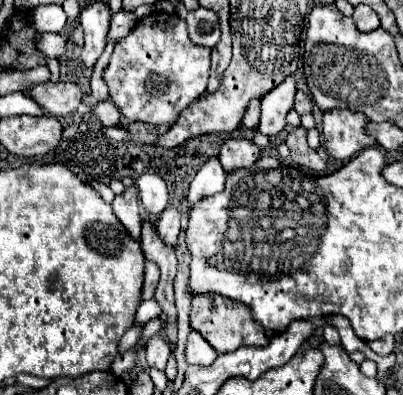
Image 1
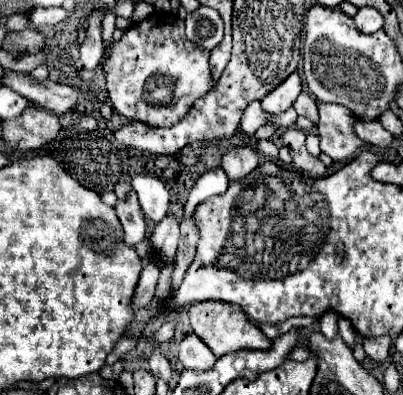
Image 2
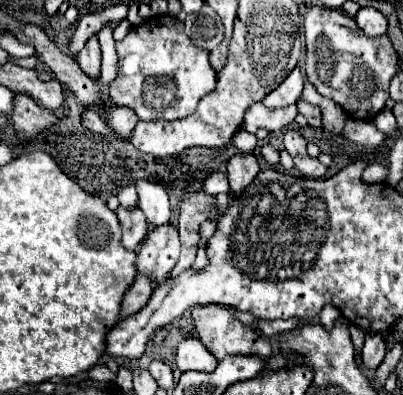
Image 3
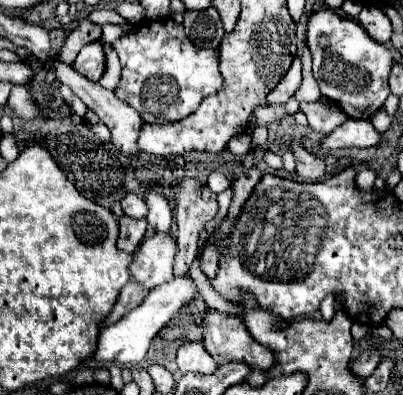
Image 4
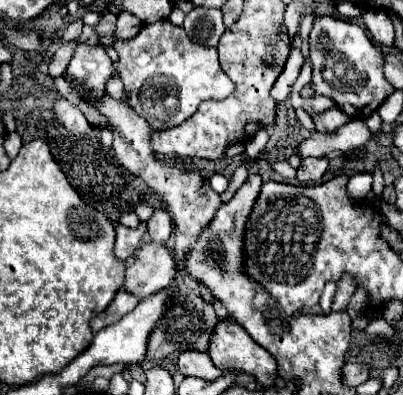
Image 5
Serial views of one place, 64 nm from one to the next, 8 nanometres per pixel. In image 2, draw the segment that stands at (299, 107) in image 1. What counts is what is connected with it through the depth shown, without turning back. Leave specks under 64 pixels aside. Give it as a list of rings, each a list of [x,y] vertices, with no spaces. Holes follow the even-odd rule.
[[[302,92],[298,96],[298,100],[294,102],[294,108],[300,116],[306,116],[308,120],[312,120],[314,124],[318,124],[318,108],[316,108],[316,102],[310,98],[310,94]]]

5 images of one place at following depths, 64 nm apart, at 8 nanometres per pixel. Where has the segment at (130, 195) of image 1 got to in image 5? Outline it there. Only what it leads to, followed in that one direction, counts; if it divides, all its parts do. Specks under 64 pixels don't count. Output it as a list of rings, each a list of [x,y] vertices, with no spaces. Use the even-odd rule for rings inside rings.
[[[140,222],[140,226],[136,230],[130,230],[122,224],[116,224],[116,244],[114,244],[114,256],[122,262],[128,262],[136,250],[140,248],[142,240],[144,240],[144,232],[146,232],[146,224]]]

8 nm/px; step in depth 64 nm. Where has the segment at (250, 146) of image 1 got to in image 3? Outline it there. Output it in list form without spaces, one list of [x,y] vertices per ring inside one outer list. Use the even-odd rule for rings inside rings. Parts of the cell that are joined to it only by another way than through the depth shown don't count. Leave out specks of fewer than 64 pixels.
[[[248,154],[248,156],[234,156],[228,162],[228,180],[230,180],[230,192],[232,194],[242,194],[246,190],[246,186],[250,186],[250,182],[256,178],[256,174],[260,172],[258,160],[256,156]]]

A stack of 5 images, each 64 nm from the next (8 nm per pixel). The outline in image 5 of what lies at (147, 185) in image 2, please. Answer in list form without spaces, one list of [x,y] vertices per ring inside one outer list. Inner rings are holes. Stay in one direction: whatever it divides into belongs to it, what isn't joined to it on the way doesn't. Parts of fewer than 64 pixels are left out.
[[[156,208],[154,216],[148,222],[148,236],[152,242],[166,244],[172,234],[172,220],[170,214],[164,208]]]

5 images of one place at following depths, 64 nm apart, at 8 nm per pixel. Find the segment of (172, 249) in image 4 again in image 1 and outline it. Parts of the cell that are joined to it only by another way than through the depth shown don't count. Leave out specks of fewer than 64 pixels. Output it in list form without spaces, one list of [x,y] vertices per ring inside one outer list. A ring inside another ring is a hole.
[[[174,208],[164,210],[162,216],[160,216],[158,222],[156,222],[156,230],[158,230],[160,240],[164,240],[164,244],[176,246],[178,234],[180,234],[180,230],[182,230],[182,226],[180,226],[180,212],[174,210]]]

